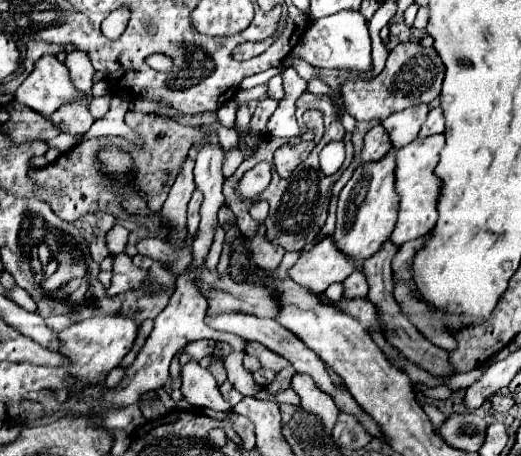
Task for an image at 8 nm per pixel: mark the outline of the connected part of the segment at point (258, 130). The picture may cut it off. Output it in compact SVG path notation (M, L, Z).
M266 97L264 101L258 103L258 107L252 115L252 121L250 121L250 127L252 127L254 135L264 135L266 133L266 123L272 117L272 113L276 111L276 107L278 107L278 101L272 99L272 97Z

